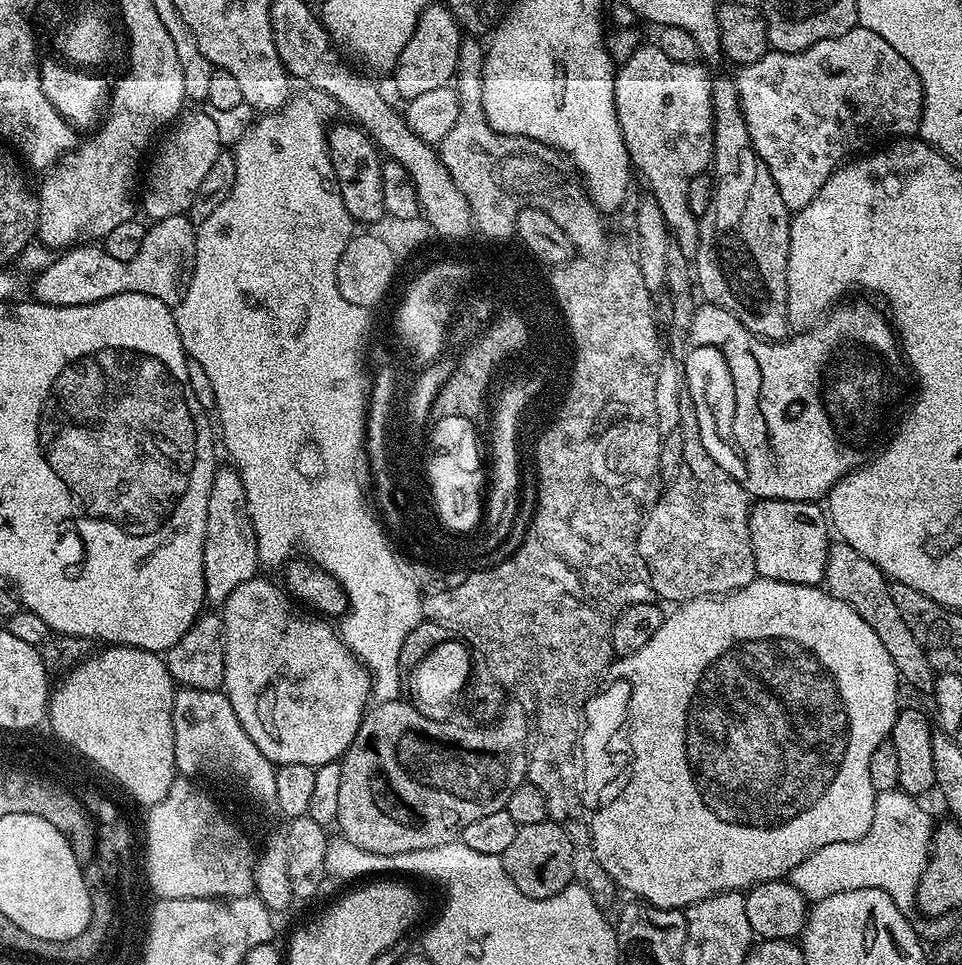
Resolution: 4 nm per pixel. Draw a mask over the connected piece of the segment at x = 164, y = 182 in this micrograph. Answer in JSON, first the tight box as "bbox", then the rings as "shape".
{"bbox":[144,112,222,221],"shape":[[[191,112],[183,113],[173,128],[167,133],[168,138],[165,140],[160,154],[150,170],[148,178],[148,188],[144,194],[144,210],[151,217],[151,221],[158,221],[162,218],[181,216],[187,213],[195,200],[200,184],[210,170],[210,167],[216,161],[216,158],[222,151],[222,145],[219,140],[218,127],[208,112]]]}

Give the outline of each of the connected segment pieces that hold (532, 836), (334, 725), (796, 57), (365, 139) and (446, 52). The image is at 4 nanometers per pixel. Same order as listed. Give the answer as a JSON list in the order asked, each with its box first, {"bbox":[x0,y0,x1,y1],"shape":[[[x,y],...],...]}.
[{"bbox":[502,819,573,900],"shape":[[[546,819],[534,822],[534,826],[519,826],[510,846],[502,857],[504,869],[509,878],[518,886],[522,895],[531,900],[545,900],[557,896],[568,884],[573,883],[572,843],[563,824]]]},{"bbox":[222,579,372,766],"shape":[[[260,579],[242,582],[222,606],[226,662],[223,691],[233,704],[246,734],[273,765],[319,766],[339,761],[358,734],[370,704],[372,681],[368,669],[349,650],[333,625],[331,628],[323,624],[328,623],[323,619],[311,620],[296,612],[297,605],[281,585],[280,589],[278,585]]]},{"bbox":[735,26,924,214],"shape":[[[859,26],[851,28],[850,31],[838,38],[823,40],[801,52],[770,50],[758,62],[743,65],[739,72],[740,76],[735,77],[736,88],[740,92],[740,108],[744,111],[744,121],[748,127],[752,145],[760,155],[760,160],[768,169],[768,173],[774,178],[774,182],[782,194],[782,202],[788,208],[789,213],[792,214],[801,212],[819,194],[822,186],[826,186],[828,179],[831,178],[833,172],[845,158],[851,157],[853,154],[863,153],[865,150],[871,149],[881,142],[891,141],[893,138],[915,137],[920,130],[920,119],[924,113],[924,87],[922,82],[918,78],[914,66],[910,66],[910,62],[906,62],[906,58],[902,58],[902,54],[898,54],[898,50],[894,50],[894,46],[890,46],[890,42],[886,42],[886,38],[874,34],[874,30],[869,28]]]},{"bbox":[327,122,385,224],"shape":[[[352,122],[331,125],[327,129],[329,156],[332,159],[332,175],[342,194],[342,202],[352,215],[353,221],[360,224],[376,224],[385,219],[384,199],[382,198],[381,153],[371,137]]]},{"bbox":[391,3,462,102],"shape":[[[429,3],[418,18],[414,34],[410,34],[410,42],[402,50],[391,73],[396,83],[396,92],[404,102],[418,98],[418,94],[426,94],[430,90],[447,88],[453,83],[458,66],[458,50],[462,39],[462,31],[456,25],[457,17],[447,3]]]}]

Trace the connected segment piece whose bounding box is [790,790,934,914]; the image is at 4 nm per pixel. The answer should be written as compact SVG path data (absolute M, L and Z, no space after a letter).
M902 791L876 793L874 818L870 830L862 834L862 838L850 842L834 842L830 846L822 846L814 854L810 854L790 874L790 883L803 894L809 902L821 900L831 892L845 892L859 888L877 888L890 898L894 898L894 906L908 914L916 908L916 883L922 878L924 868L928 865L928 858L932 846L932 833L934 823L928 817L928 812L923 808L921 801L914 796L907 796Z

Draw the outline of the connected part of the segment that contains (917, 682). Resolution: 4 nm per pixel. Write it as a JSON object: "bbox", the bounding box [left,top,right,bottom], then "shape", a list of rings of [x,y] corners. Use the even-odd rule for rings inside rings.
{"bbox":[823,542,934,689],"shape":[[[832,542],[828,545],[828,557],[826,558],[826,570],[824,571],[823,587],[831,596],[846,602],[866,622],[866,626],[878,634],[882,646],[886,646],[886,654],[896,667],[897,677],[916,688],[931,689],[934,684],[934,673],[922,646],[910,634],[900,612],[896,609],[894,598],[890,598],[890,581],[881,568],[870,558],[862,558],[854,546],[843,542]]]}

